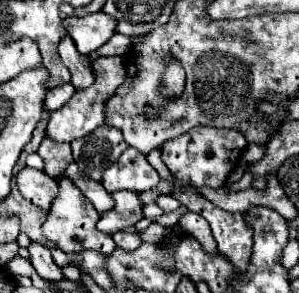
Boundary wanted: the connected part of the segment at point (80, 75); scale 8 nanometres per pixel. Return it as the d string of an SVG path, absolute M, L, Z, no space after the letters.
M68 36L62 38L62 42L58 44L58 54L60 54L60 60L68 66L72 74L70 84L74 88L88 88L94 82L90 56L78 54L78 50L74 50L74 42Z

